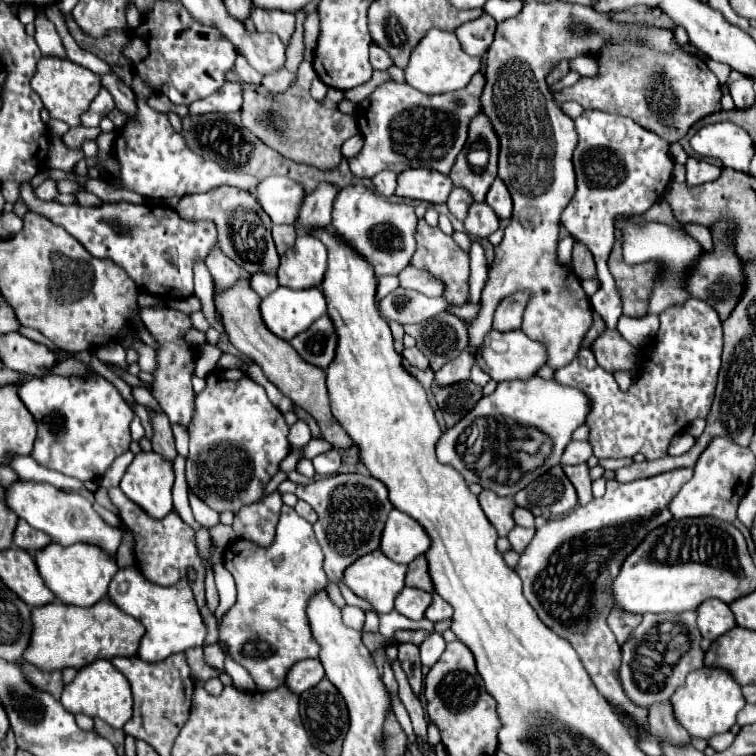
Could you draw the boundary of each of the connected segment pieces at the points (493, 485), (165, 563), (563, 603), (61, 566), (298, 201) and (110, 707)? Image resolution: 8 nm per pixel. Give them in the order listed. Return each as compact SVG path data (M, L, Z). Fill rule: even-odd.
M533 376L529 380L501 382L497 386L497 390L493 394L481 398L477 402L477 406L465 418L459 420L459 424L455 424L453 428L447 428L441 434L441 438L437 442L437 458L441 460L441 464L449 464L457 472L461 472L465 480L477 482L483 488L493 490L499 496L509 496L509 494L515 494L517 490L521 490L525 484L533 482L537 476L541 476L549 468L559 464L565 446L571 442L571 434L579 426L585 424L589 412L591 412L591 398L585 392L559 384L553 378L545 380L541 376ZM477 420L511 420L511 444L509 444L509 436L503 438L503 434L479 432L479 426L475 426Z
M109 488L109 498L113 502L113 506L119 510L119 518L125 524L125 528L131 530L133 540L135 540L135 562L139 566L139 570L155 584L159 586L169 586L175 584L177 580L185 578L187 568L193 566L197 570L197 580L193 584L193 594L195 600L199 604L199 608L205 606L205 572L207 572L207 564L215 566L219 562L223 562L223 550L217 548L213 544L213 554L209 558L201 558L197 544L195 544L195 530L191 526L187 526L179 514L175 510L171 510L163 520L155 520L151 518L143 508L139 508L135 502L131 502L121 488Z
M681 468L627 484L609 480L601 498L593 498L587 506L575 506L563 518L537 528L515 568L523 580L523 594L541 622L575 648L597 690L645 734L651 734L647 710L629 700L619 680L621 648L607 626L607 616L613 608L611 584L625 558L645 540L645 536L673 518L669 502L691 476L693 468Z
M51 542L41 552L35 554L35 562L37 562L41 578L57 596L57 600L65 604L75 604L75 606L93 606L101 598L105 598L109 582L119 570L115 556L111 556L109 552L93 544L61 546L61 544Z
M269 176L261 180L257 198L275 224L295 224L305 198L305 188L287 176Z
M95 660L87 666L83 666L73 682L69 682L63 690L61 704L71 712L71 714L87 714L91 718L99 716L113 728L123 728L125 722L133 716L133 696L131 696L131 686L127 678L111 664L111 660Z

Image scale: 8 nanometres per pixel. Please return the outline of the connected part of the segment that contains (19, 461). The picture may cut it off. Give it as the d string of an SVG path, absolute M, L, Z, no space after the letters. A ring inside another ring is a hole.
M15 456L11 468L17 472L21 480L41 480L41 482L49 482L63 490L83 490L83 484L79 480L67 478L55 470L47 470L45 466L37 464L31 456L21 456L21 458Z

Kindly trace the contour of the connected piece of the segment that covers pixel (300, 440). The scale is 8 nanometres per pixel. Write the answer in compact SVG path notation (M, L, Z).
M297 420L293 426L291 426L291 432L289 432L289 442L293 448L303 448L307 442L311 440L311 430L309 426L303 422L303 420Z

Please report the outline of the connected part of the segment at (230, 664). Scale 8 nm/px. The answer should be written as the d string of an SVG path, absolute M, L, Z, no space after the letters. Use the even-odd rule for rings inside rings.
M225 660L225 672L233 678L233 686L245 692L255 692L255 684L253 678L249 676L249 672L245 672L239 664L235 664L233 660Z

